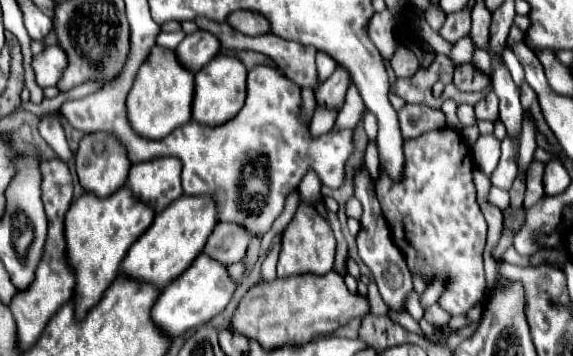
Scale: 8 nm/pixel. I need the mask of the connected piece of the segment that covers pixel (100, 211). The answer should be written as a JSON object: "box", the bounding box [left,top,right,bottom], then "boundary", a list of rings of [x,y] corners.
{"box":[66,186,156,318],"boundary":[[[122,186],[108,198],[98,198],[92,192],[84,192],[72,202],[66,214],[66,244],[68,262],[76,272],[76,316],[84,318],[86,312],[100,302],[104,290],[120,272],[120,264],[128,248],[146,232],[156,212],[146,202],[138,200],[128,186]]]}

